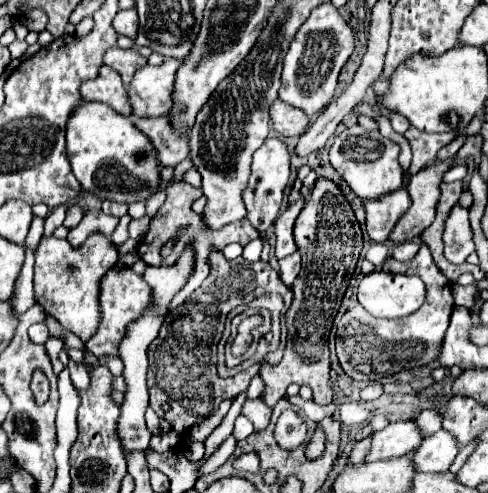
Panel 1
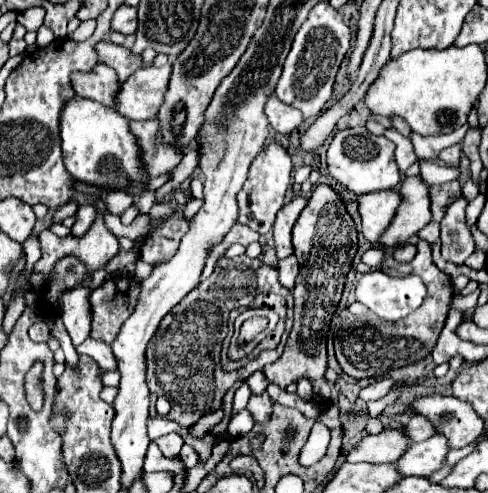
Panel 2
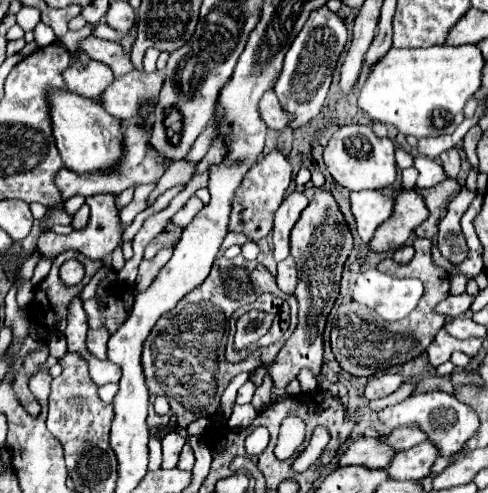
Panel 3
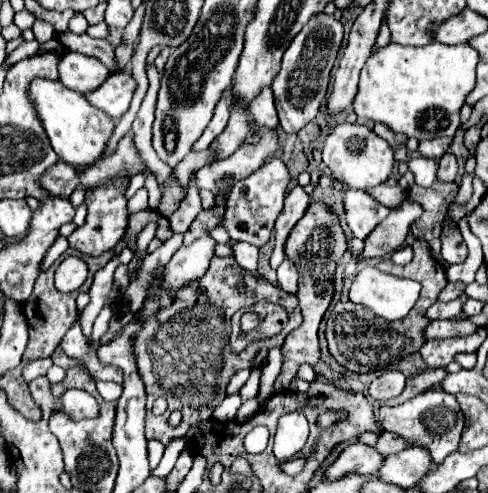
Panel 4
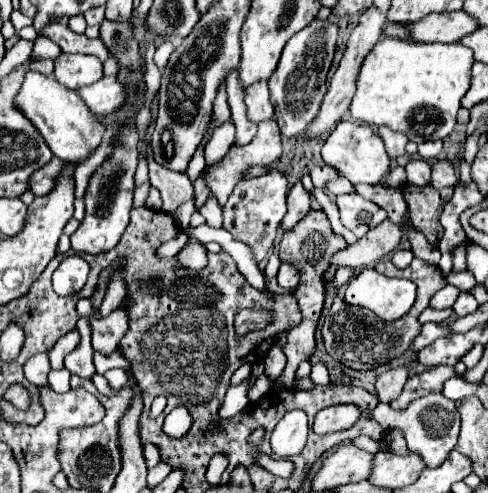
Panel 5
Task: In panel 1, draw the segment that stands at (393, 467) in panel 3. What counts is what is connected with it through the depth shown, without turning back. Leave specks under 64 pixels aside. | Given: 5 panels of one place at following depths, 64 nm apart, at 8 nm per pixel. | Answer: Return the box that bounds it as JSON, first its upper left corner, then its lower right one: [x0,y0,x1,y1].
[412,430,458,472]

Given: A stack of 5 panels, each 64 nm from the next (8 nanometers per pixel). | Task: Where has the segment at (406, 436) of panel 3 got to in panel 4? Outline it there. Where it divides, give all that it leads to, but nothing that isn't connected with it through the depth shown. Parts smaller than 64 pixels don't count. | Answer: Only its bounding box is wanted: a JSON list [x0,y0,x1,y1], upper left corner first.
[376,432,410,456]

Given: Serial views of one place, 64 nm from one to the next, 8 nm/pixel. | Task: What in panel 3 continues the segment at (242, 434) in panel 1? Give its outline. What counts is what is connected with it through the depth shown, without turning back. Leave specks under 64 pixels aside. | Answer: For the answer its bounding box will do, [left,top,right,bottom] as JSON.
[228,404,258,430]

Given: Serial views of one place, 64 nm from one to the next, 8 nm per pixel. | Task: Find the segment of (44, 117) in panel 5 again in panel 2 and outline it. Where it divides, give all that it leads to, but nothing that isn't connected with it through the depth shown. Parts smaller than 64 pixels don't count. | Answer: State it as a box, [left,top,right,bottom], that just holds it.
[60,96,144,194]

